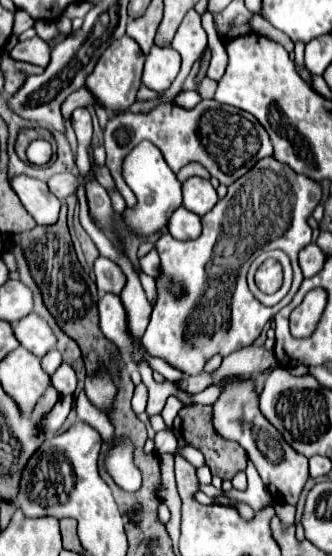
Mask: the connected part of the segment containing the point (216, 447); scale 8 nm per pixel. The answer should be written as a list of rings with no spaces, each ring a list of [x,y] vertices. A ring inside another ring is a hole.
[[[191,404],[181,412],[183,438],[189,446],[197,448],[205,456],[205,464],[213,476],[231,480],[237,472],[247,468],[247,452],[237,444],[221,438],[211,424],[211,406]]]

